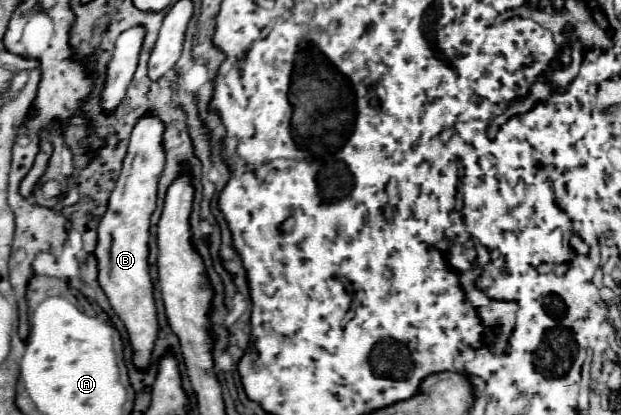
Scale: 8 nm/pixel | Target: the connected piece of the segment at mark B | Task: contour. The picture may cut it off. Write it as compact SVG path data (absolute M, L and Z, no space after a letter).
M147 111L139 117L131 139L129 151L123 161L119 181L111 193L109 207L99 225L97 241L97 261L99 261L99 283L107 293L107 299L119 319L125 323L137 367L147 367L151 359L151 349L157 337L157 313L153 299L153 283L149 275L149 225L151 215L157 207L157 183L165 167L165 149L163 149L165 123L153 111Z

